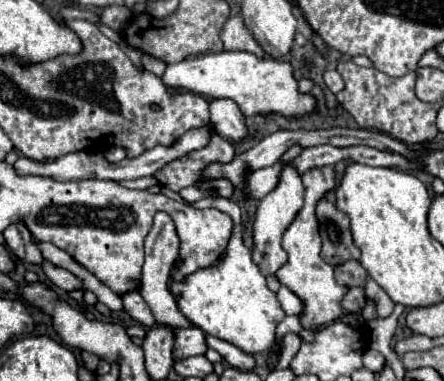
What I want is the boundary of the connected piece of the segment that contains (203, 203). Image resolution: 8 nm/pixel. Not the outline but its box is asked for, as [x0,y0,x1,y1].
[162,187,285,355]

